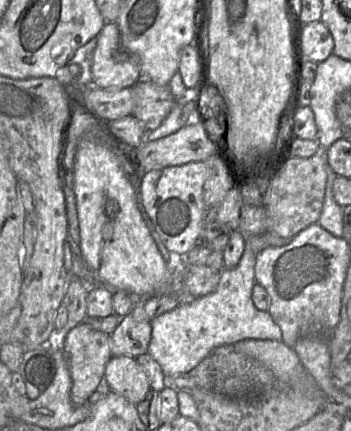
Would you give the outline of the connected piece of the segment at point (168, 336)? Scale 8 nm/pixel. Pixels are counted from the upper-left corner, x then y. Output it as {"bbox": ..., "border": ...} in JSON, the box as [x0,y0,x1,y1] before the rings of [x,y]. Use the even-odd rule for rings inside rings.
{"bbox":[147,241,282,378],"border":[[[245,241],[239,263],[221,270],[216,289],[203,297],[183,300],[179,306],[151,320],[151,340],[147,352],[161,366],[168,378],[192,370],[213,349],[234,344],[244,339],[282,341],[282,331],[269,311],[261,311],[253,303],[252,288],[255,284],[256,253]]]}

